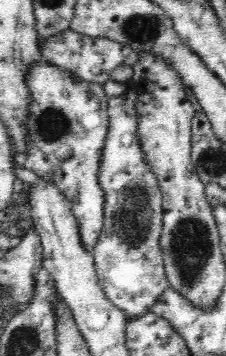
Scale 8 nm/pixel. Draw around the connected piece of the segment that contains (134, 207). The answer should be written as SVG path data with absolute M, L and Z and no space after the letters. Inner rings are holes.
M111 77L103 88L108 98L109 115L107 139L99 166L99 183L105 194L104 228L100 232L92 255L99 285L104 289L108 300L122 309L126 313L126 318L129 319L151 311L151 306L159 299L164 289L169 287L159 245L163 232L162 189L158 185L158 175L152 171L152 165L145 160L140 139L138 139L137 90L133 88L131 82L117 83Z

